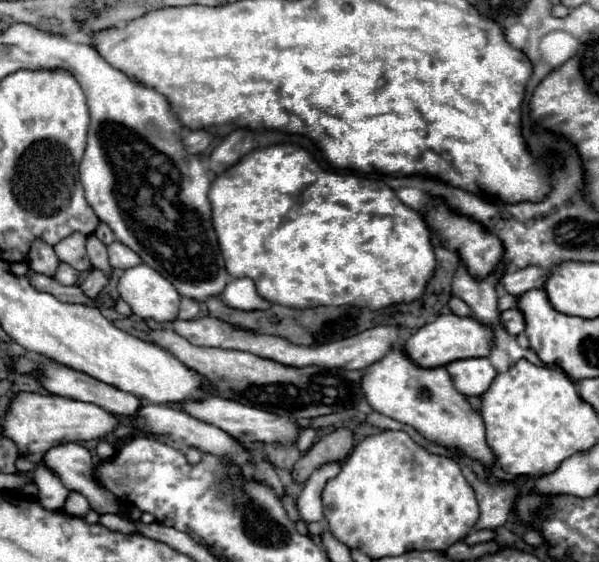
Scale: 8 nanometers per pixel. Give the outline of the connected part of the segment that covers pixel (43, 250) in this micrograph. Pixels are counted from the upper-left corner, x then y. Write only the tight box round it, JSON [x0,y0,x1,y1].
[29,241,59,277]

